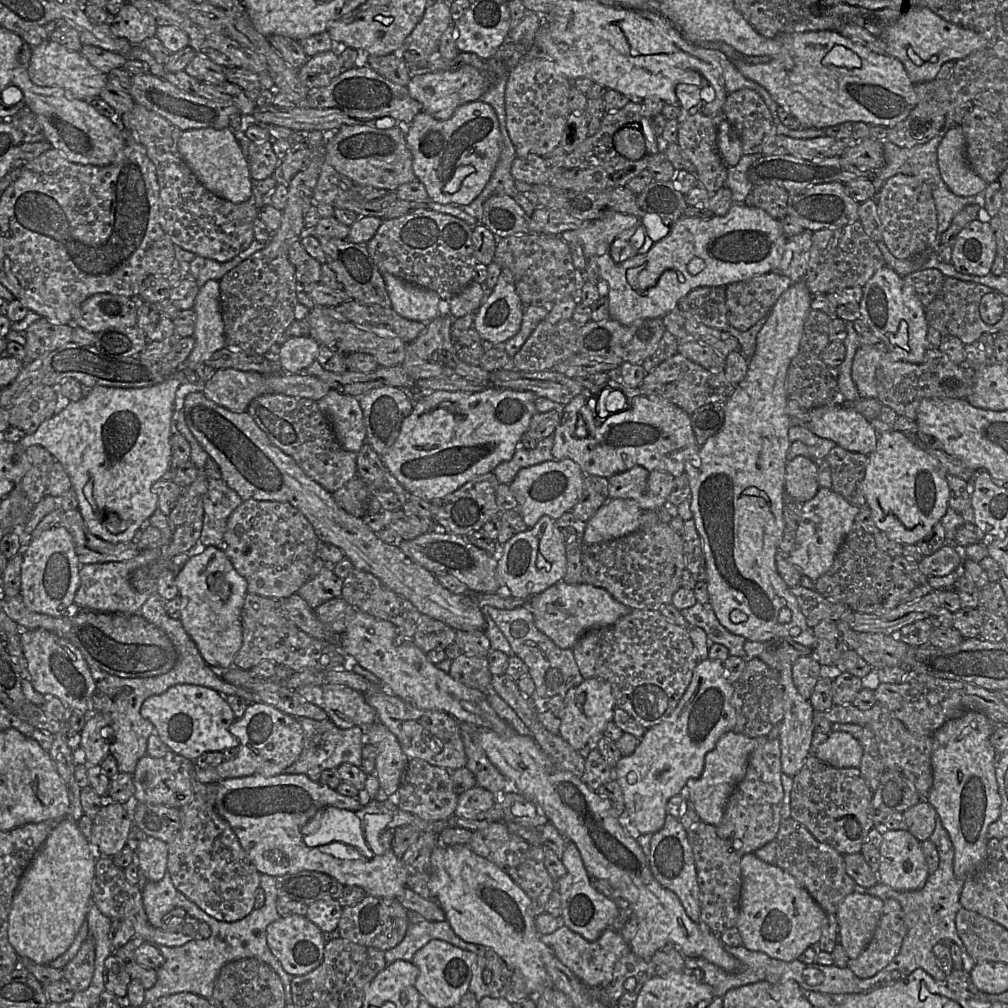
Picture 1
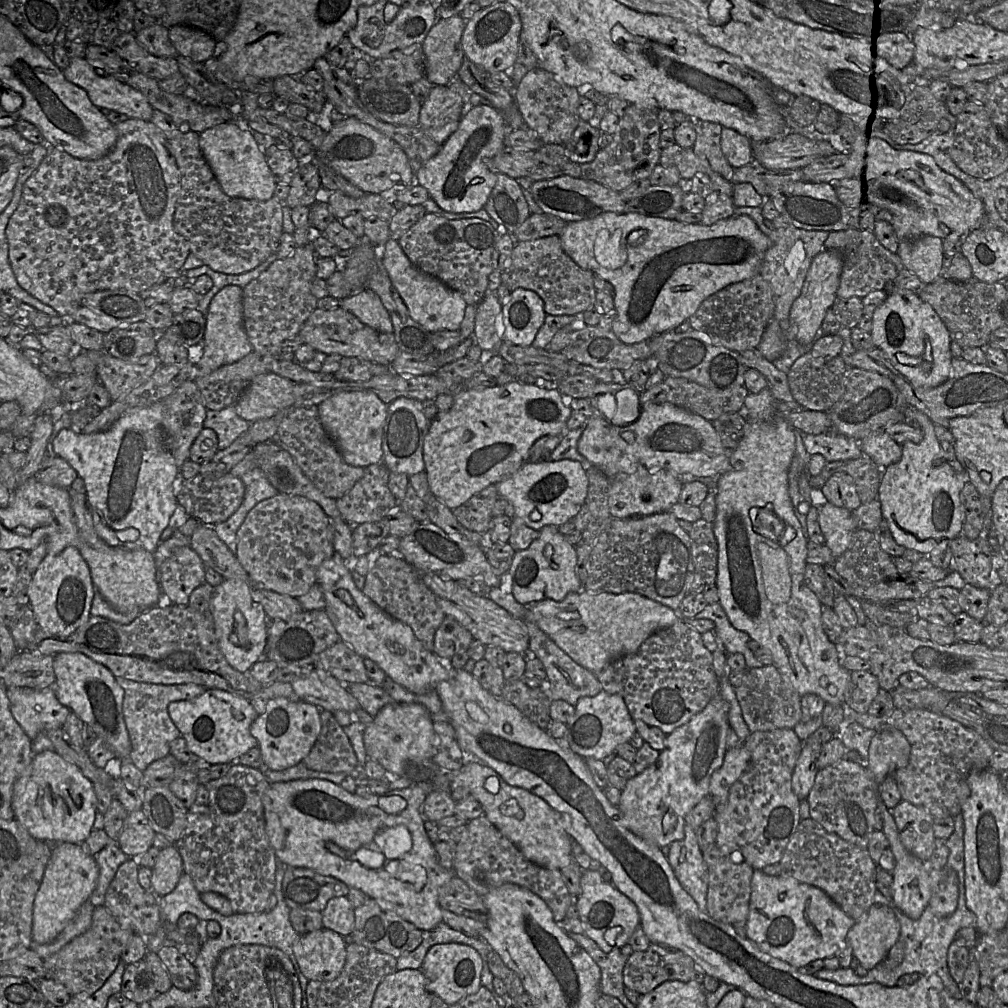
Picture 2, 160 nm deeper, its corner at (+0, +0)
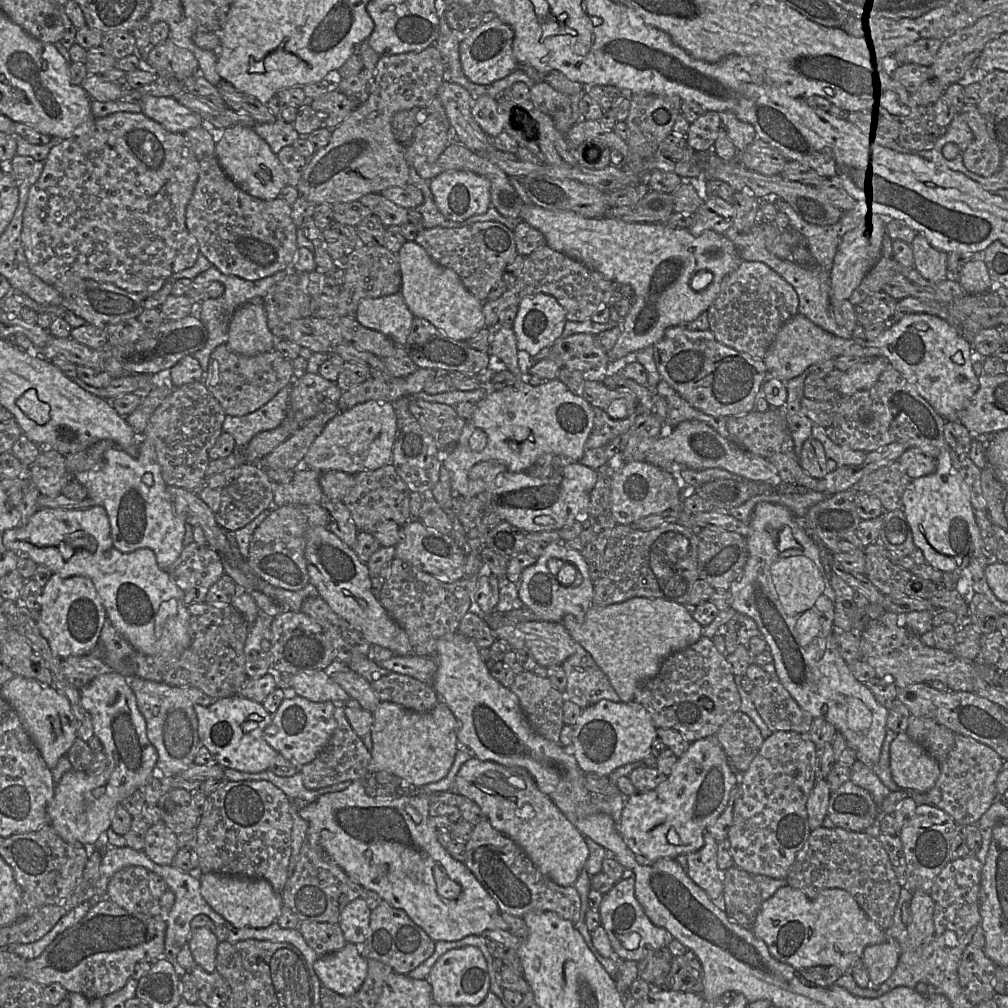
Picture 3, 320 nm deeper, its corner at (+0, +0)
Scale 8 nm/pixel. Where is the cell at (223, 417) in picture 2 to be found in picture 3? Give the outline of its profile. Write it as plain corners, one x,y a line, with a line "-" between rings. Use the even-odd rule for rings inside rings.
292,383
283,387
267,404
244,416
226,415
223,432
233,436
236,449
243,448
259,432
278,427
287,417

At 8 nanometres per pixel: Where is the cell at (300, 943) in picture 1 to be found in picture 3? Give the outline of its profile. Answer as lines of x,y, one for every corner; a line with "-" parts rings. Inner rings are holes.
346,943
336,952
319,956
313,969
323,987
351,996
365,980
368,965
367,958
359,953
359,947

